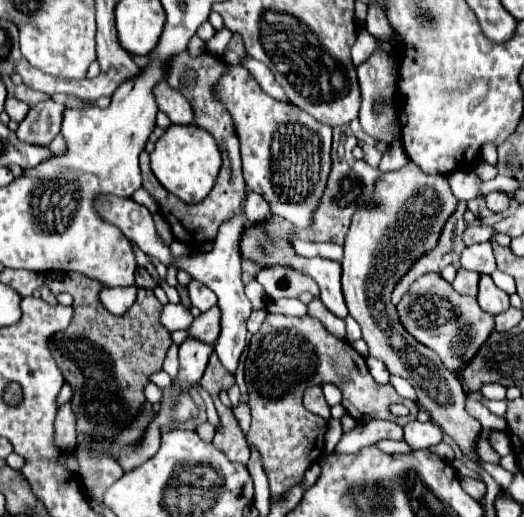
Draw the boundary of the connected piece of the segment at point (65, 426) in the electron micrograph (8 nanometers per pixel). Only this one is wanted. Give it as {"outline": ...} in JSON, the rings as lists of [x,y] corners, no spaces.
{"outline":[[[71,402],[63,404],[55,418],[55,438],[57,448],[61,452],[71,452],[77,444],[77,430],[75,430],[75,412],[71,408]]]}

